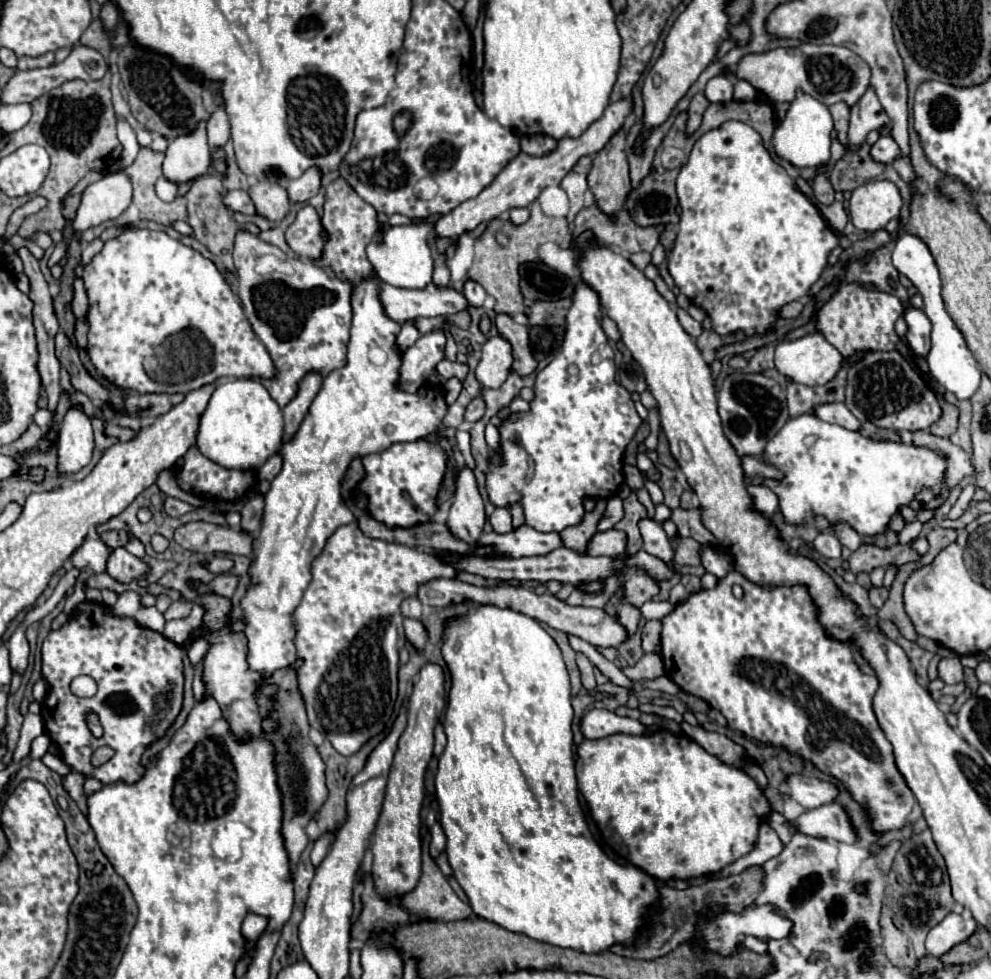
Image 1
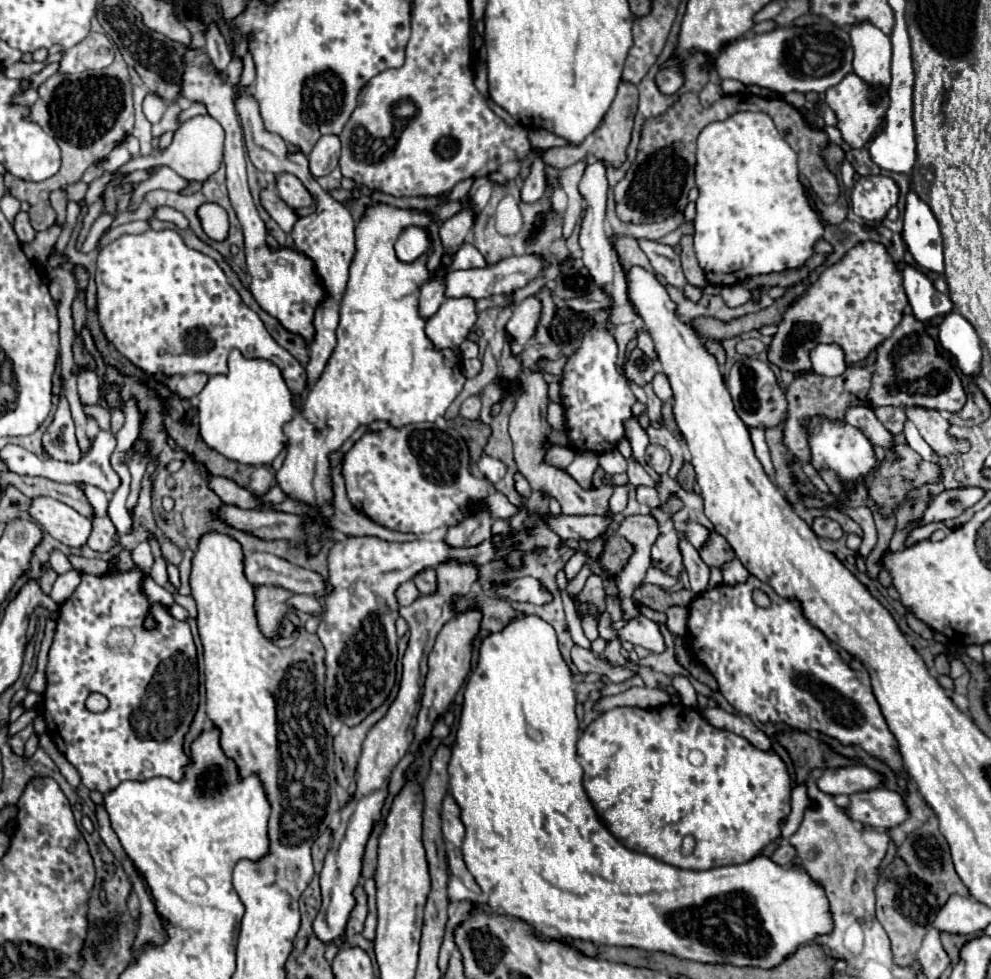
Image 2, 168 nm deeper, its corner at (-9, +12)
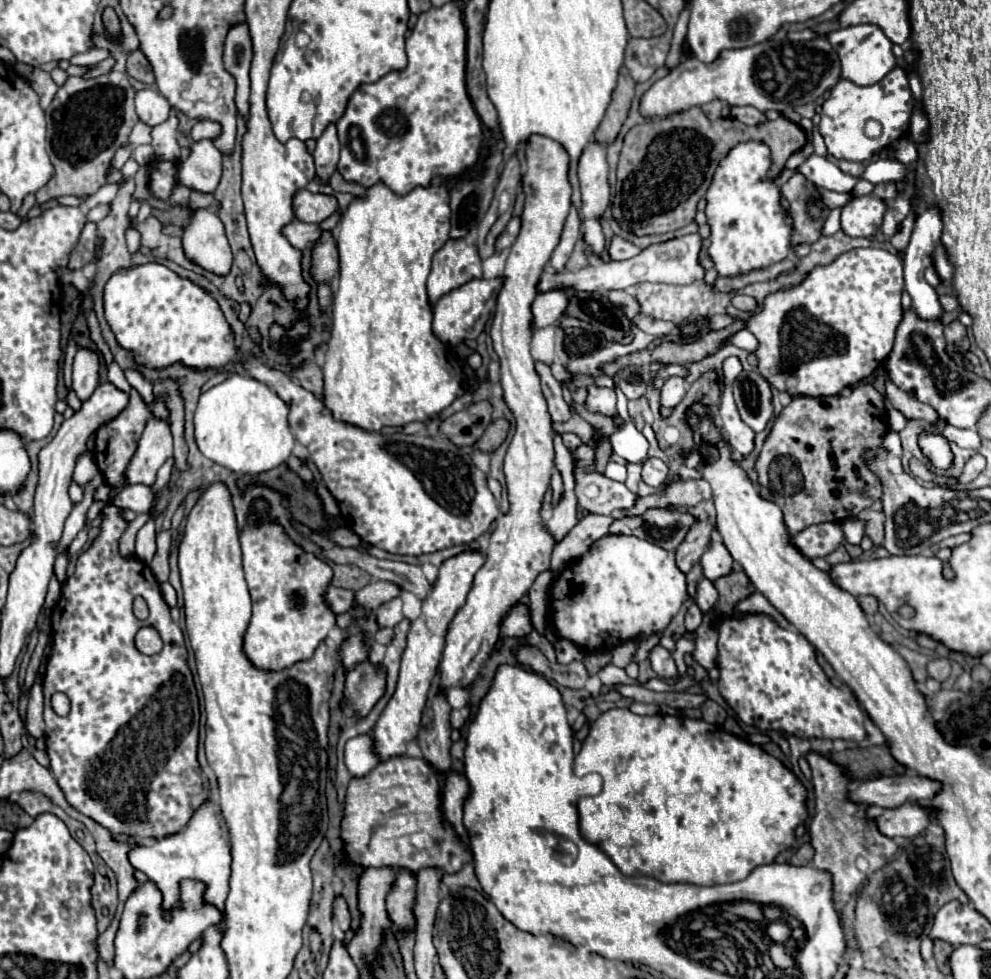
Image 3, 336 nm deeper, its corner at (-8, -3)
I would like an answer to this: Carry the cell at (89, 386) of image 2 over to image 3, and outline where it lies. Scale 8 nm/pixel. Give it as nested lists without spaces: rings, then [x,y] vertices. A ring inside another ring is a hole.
[[[80,347],[74,357],[74,371],[72,371],[72,389],[80,397],[80,401],[86,401],[96,385],[98,385],[98,369],[100,359],[94,351]]]

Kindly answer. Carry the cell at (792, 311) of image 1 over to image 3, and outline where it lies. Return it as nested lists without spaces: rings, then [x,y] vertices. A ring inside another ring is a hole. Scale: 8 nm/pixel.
[[[740,293],[732,295],[730,301],[732,301],[734,307],[740,309],[740,311],[754,311],[754,309],[758,307],[758,303],[756,303],[752,297],[746,297],[746,295],[740,295]]]

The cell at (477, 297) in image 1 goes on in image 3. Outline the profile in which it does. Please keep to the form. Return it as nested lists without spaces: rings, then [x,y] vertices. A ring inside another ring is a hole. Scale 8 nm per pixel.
[[[448,239],[444,247],[434,253],[428,297],[436,303],[442,295],[478,277],[482,277],[482,265],[476,245],[470,245],[466,239]]]

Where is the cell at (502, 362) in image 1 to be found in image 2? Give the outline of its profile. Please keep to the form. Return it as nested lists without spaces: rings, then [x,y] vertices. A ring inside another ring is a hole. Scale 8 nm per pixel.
[[[535,296],[525,298],[505,324],[505,334],[509,336],[509,348],[511,354],[517,356],[523,352],[527,340],[535,334],[535,328],[539,324],[539,314],[541,314],[541,304]]]

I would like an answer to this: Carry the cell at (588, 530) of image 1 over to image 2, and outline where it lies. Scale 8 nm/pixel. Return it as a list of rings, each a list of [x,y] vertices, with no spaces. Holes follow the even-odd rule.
[[[541,358],[537,362],[537,366],[531,370],[531,376],[523,376],[521,380],[521,392],[515,404],[515,410],[511,412],[511,420],[509,420],[509,436],[513,440],[513,450],[515,450],[515,462],[519,472],[529,480],[533,490],[547,490],[553,498],[557,498],[557,502],[561,504],[561,512],[567,516],[589,516],[589,514],[607,514],[609,512],[609,498],[613,494],[613,486],[605,484],[601,488],[595,490],[583,490],[569,474],[565,474],[559,468],[551,468],[547,464],[543,464],[543,448],[541,442],[547,438],[549,434],[549,424],[545,420],[545,412],[547,412],[547,382],[543,378],[545,366],[549,360]]]

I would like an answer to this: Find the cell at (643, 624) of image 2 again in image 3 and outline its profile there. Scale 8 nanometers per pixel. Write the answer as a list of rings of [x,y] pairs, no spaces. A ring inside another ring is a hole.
[[[658,645],[650,653],[648,659],[652,663],[652,669],[658,673],[658,677],[662,677],[662,679],[676,679],[678,677],[678,669],[674,665],[674,659],[672,659],[672,655],[662,645]]]

